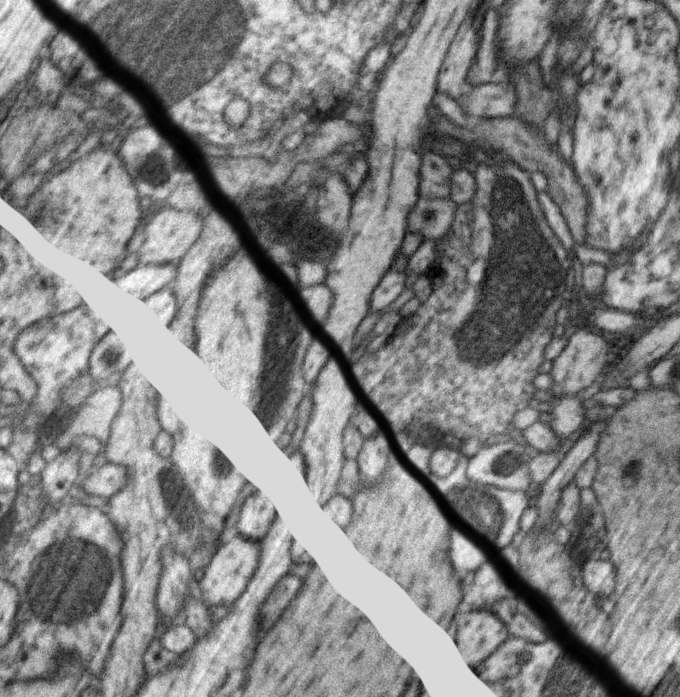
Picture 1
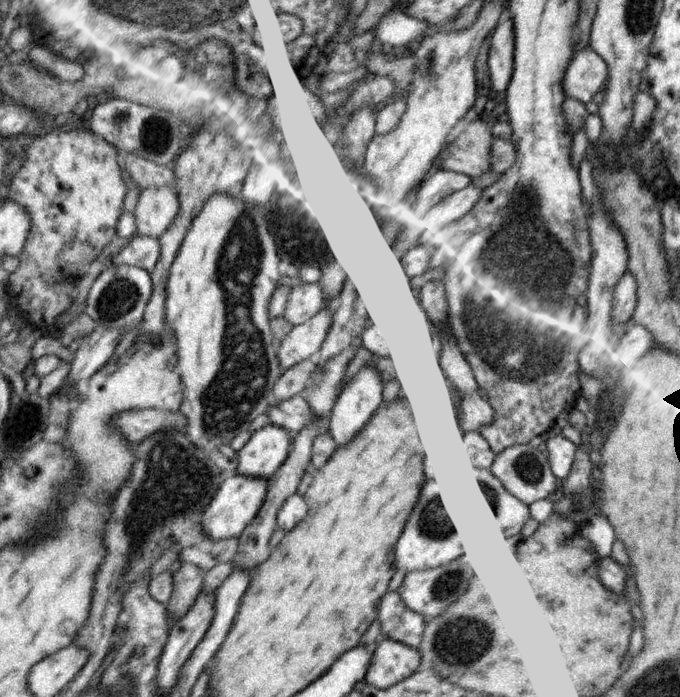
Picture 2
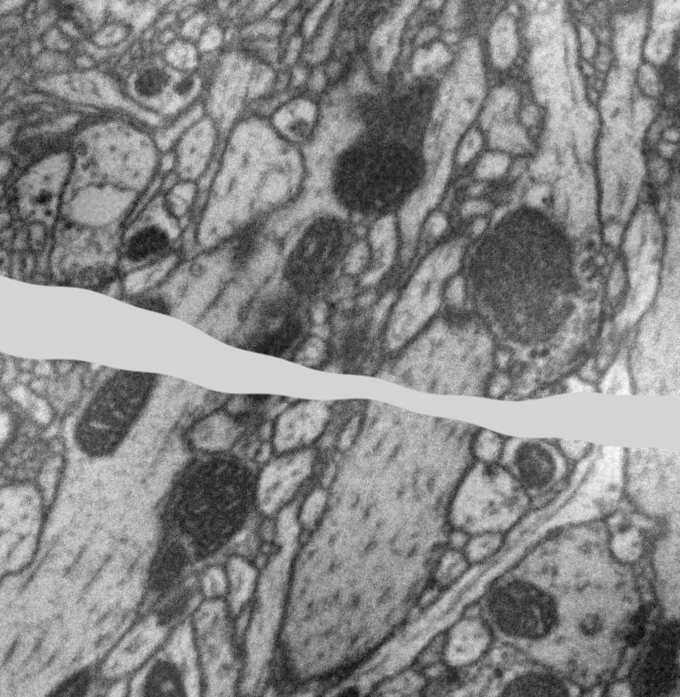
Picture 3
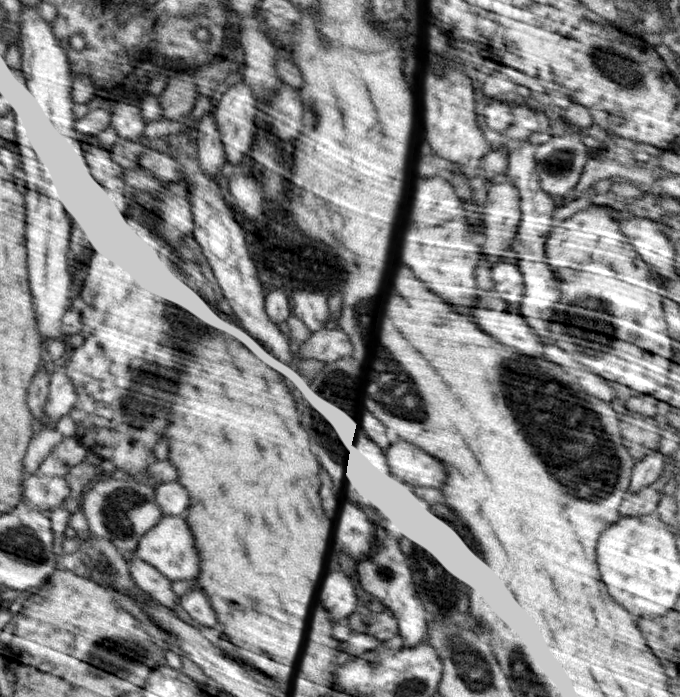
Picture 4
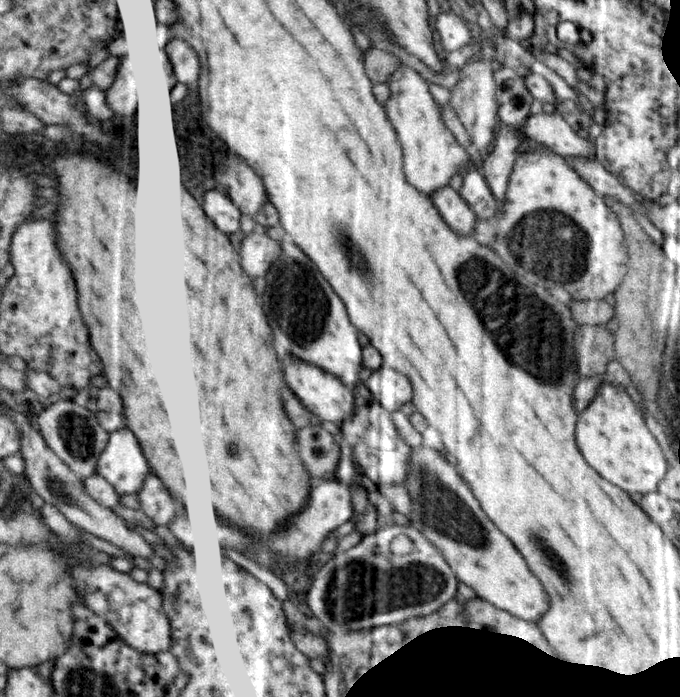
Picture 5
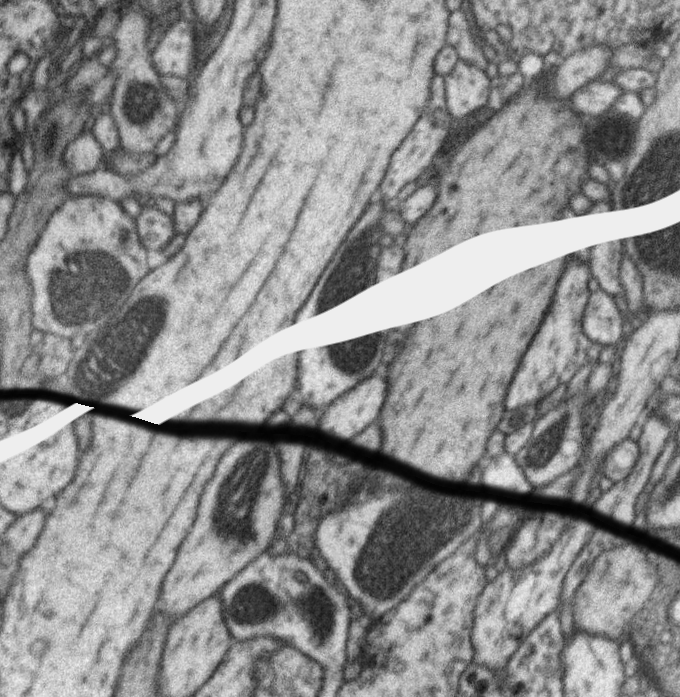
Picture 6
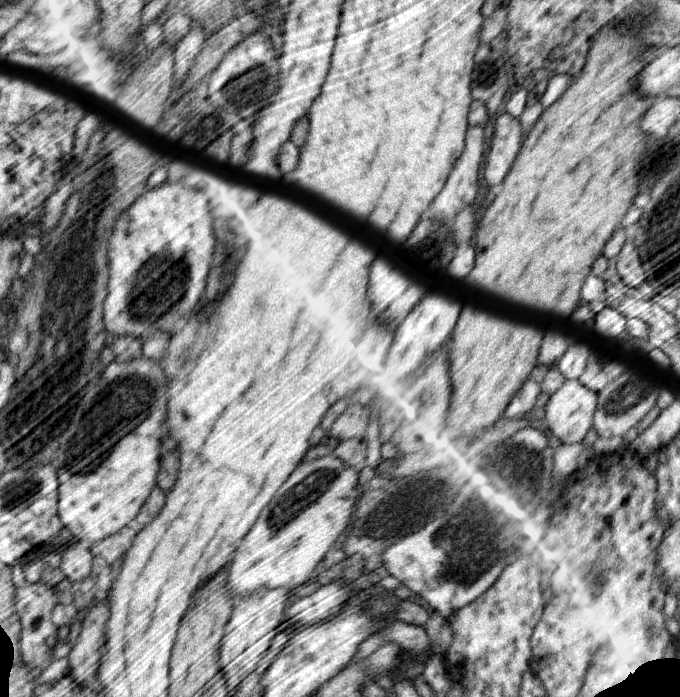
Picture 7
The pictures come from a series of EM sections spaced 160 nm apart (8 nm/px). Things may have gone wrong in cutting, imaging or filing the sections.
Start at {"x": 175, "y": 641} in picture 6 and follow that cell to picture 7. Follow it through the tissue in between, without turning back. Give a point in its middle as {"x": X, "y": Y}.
{"x": 249, "y": 633}

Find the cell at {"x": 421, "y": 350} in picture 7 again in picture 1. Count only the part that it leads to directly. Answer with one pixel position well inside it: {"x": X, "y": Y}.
{"x": 231, "y": 569}

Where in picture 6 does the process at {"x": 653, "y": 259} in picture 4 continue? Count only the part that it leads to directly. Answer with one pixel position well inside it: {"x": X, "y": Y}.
{"x": 86, "y": 154}

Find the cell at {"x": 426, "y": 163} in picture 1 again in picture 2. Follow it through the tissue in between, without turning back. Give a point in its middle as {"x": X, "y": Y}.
{"x": 468, "y": 153}

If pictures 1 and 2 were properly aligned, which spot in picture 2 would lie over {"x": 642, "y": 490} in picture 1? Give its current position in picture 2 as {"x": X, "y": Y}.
{"x": 648, "y": 519}

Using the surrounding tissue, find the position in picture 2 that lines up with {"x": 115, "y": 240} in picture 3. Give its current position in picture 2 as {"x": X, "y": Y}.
{"x": 87, "y": 287}

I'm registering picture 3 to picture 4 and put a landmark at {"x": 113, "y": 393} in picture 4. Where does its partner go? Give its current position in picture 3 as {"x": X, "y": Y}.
{"x": 575, "y": 309}

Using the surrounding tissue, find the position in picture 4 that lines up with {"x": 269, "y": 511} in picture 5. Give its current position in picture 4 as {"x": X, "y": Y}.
{"x": 289, "y": 617}

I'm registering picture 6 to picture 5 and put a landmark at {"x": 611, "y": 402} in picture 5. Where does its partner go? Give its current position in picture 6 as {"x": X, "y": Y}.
{"x": 25, "y": 413}

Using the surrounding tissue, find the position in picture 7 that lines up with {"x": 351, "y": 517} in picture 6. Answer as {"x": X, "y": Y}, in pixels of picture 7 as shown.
{"x": 409, "y": 529}

